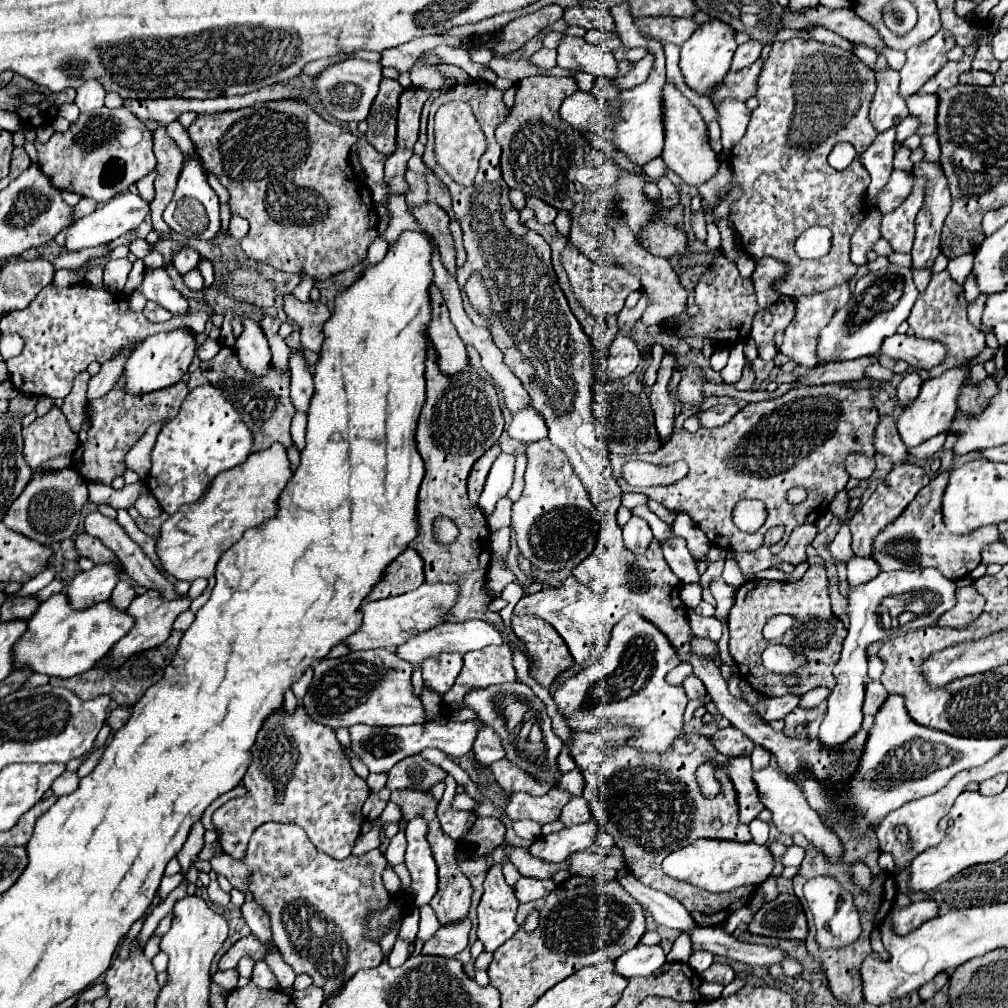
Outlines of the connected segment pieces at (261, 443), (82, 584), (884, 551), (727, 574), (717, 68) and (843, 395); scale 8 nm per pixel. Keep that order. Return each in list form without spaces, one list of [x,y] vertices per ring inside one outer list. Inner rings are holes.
[[[222,346],[222,350],[216,354],[216,358],[200,362],[202,376],[208,378],[208,382],[222,390],[224,398],[232,402],[232,406],[238,410],[242,420],[248,424],[248,428],[256,436],[256,446],[254,452],[268,448],[272,442],[280,442],[286,448],[292,444],[290,438],[290,420],[294,416],[294,404],[290,400],[290,374],[280,372],[274,366],[270,366],[268,374],[262,378],[256,378],[250,370],[244,370],[236,350]]]
[[[106,562],[94,566],[88,572],[78,572],[66,590],[72,606],[86,608],[90,604],[108,600],[122,572],[124,572],[122,562]]]
[[[940,472],[938,476],[934,476],[930,484],[916,494],[914,502],[904,510],[904,514],[896,522],[892,522],[892,526],[888,526],[876,536],[876,548],[872,558],[882,566],[884,572],[902,570],[902,568],[918,570],[918,568],[932,566],[940,570],[948,580],[958,580],[968,576],[980,564],[980,552],[984,546],[990,546],[1002,540],[1000,530],[994,524],[976,528],[960,536],[946,530],[946,524],[942,518],[942,498],[948,486],[948,478],[950,478],[950,472]]]
[[[728,552],[728,556],[726,556],[726,566],[724,566],[722,578],[726,580],[726,584],[732,584],[734,588],[738,588],[740,584],[746,582],[744,576],[742,576],[742,572],[740,572],[740,568],[738,568],[736,562],[734,562],[734,554],[732,554],[732,552]]]
[[[712,18],[696,28],[696,32],[684,42],[682,52],[680,52],[680,70],[688,86],[692,86],[700,94],[710,94],[710,90],[730,70],[732,56],[738,48],[734,36],[736,36],[736,30],[718,18]]]
[[[824,384],[824,386],[800,386],[794,388],[790,392],[786,392],[780,398],[774,400],[764,400],[758,404],[748,404],[746,408],[742,408],[728,424],[720,426],[720,430],[704,430],[700,428],[698,432],[690,434],[688,430],[682,428],[674,428],[672,434],[672,442],[668,442],[668,446],[662,446],[660,450],[652,452],[652,454],[642,454],[640,460],[650,462],[650,464],[658,464],[658,466],[666,466],[672,460],[684,460],[690,470],[688,474],[668,486],[652,486],[652,488],[632,488],[630,484],[626,484],[620,476],[622,472],[622,464],[628,460],[626,456],[620,454],[610,454],[610,462],[612,462],[612,470],[614,476],[622,488],[622,492],[642,492],[646,494],[650,500],[660,502],[662,506],[670,508],[670,510],[682,510],[686,512],[696,524],[698,528],[708,536],[710,544],[720,546],[724,550],[732,550],[732,552],[754,552],[760,548],[762,544],[762,536],[770,526],[778,526],[782,524],[786,528],[784,538],[772,546],[772,554],[778,554],[786,542],[788,536],[792,534],[792,530],[796,526],[802,524],[812,524],[816,522],[820,516],[824,516],[828,512],[828,506],[832,502],[832,498],[844,490],[846,482],[850,480],[850,474],[844,468],[844,460],[850,454],[864,454],[868,458],[872,458],[876,454],[874,450],[874,432],[876,432],[876,422],[880,420],[878,410],[872,402],[872,394],[868,390],[862,392],[852,392],[848,386],[844,384]],[[744,446],[758,446],[756,454],[752,454],[752,460],[744,460]],[[790,488],[806,488],[808,498],[800,504],[790,504],[786,500],[786,494]],[[746,498],[754,498],[754,500],[762,500],[766,504],[766,522],[764,526],[754,532],[742,532],[734,522],[732,522],[732,510],[740,500]]]

